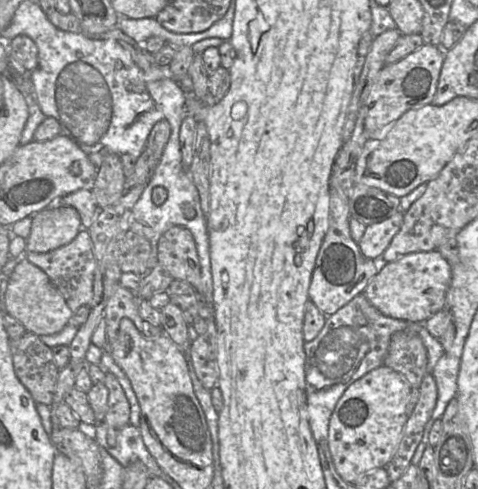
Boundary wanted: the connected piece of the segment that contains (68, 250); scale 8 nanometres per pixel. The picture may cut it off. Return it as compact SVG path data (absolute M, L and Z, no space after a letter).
M81 228L77 236L68 244L46 253L26 253L26 259L41 268L52 284L64 297L74 313L79 307L89 305L93 298L93 281L96 261L93 244L87 229Z

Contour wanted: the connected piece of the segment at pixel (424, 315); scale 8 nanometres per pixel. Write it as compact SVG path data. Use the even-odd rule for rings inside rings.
M437 249L413 252L385 263L370 279L363 294L386 316L424 323L429 317L445 308L451 276L450 263Z

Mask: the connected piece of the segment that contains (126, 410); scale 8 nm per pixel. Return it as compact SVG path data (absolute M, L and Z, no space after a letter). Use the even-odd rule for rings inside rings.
M106 372L104 385L108 389L108 409L104 422L109 428L115 428L118 435L119 429L130 424L130 404L115 375Z

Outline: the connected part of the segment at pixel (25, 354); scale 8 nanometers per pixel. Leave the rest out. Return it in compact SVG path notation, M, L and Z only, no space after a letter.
M26 332L18 339L9 339L14 372L37 403L50 406L59 375L52 349L38 335Z

